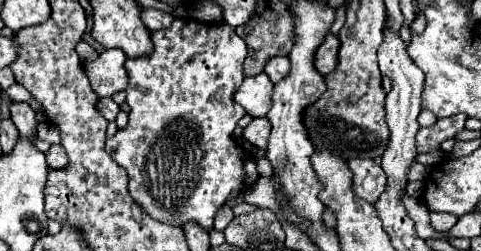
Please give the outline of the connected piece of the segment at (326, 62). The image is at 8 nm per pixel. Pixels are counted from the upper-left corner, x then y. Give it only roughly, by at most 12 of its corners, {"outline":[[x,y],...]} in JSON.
{"outline":[[328,35],[316,51],[316,69],[328,75],[338,65],[338,35]]}

